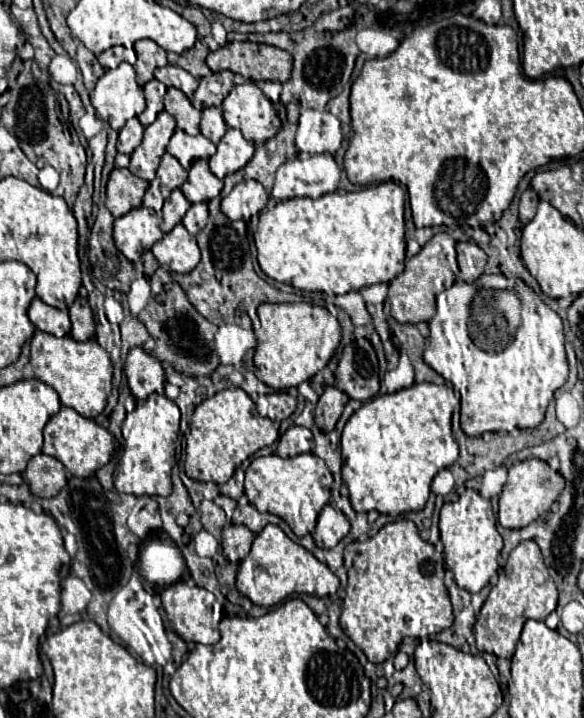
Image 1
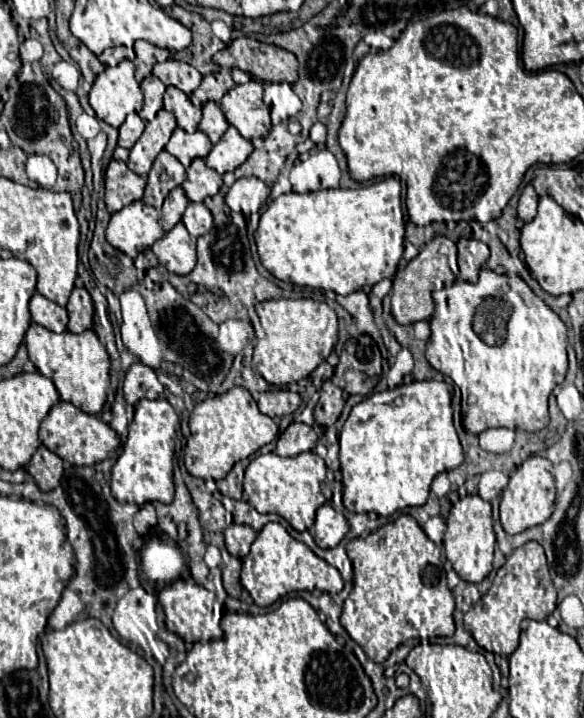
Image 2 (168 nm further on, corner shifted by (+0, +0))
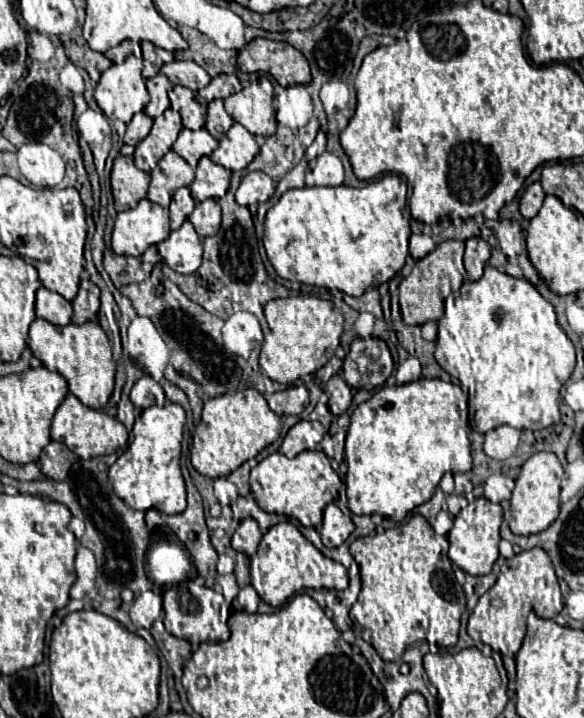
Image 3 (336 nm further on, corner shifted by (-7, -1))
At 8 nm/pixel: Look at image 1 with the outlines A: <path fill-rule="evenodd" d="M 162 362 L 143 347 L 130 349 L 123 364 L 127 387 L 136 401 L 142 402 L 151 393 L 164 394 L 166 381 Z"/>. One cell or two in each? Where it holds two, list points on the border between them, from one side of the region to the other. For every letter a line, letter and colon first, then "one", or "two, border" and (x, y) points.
A: one

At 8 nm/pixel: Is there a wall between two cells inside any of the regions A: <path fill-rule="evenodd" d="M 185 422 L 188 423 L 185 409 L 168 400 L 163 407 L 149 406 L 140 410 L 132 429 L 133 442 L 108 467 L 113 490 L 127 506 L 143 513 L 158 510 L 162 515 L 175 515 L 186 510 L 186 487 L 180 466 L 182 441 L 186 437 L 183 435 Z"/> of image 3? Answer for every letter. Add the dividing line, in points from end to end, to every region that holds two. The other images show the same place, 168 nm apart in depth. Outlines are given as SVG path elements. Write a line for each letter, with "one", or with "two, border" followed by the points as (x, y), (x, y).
A: one

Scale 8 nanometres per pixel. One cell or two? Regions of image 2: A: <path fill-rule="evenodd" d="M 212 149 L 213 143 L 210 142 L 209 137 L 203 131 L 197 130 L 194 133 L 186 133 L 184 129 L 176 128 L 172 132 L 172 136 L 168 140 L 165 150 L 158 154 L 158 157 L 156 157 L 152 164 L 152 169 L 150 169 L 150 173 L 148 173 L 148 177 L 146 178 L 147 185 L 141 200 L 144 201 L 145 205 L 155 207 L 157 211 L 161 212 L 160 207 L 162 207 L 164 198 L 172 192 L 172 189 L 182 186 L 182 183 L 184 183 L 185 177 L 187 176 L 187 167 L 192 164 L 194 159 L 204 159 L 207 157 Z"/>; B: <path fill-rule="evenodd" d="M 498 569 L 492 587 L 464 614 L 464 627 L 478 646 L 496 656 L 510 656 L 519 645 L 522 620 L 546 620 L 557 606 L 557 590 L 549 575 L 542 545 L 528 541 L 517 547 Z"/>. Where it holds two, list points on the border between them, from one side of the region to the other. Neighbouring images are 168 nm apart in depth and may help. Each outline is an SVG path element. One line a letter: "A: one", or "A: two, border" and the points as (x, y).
A: two, border (164, 150), (167, 150), (186, 168)
B: one

